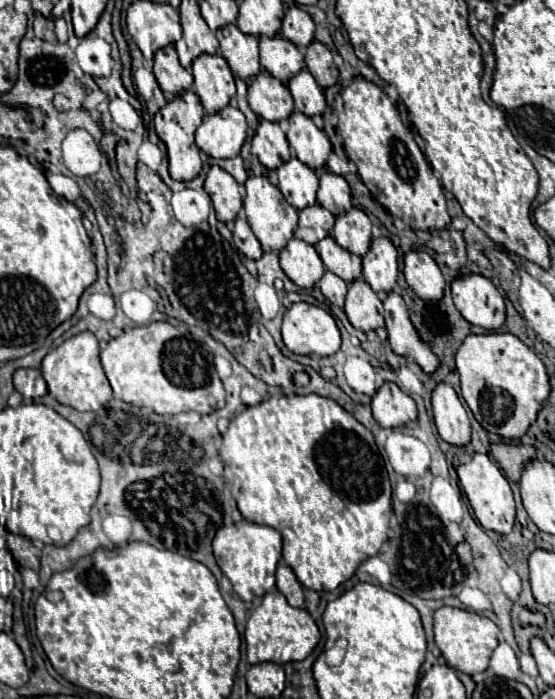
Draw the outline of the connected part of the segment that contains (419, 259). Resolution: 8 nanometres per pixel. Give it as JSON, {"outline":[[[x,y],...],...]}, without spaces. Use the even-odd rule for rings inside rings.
{"outline":[[[426,251],[404,255],[404,277],[410,289],[424,301],[440,301],[444,295],[444,277],[440,267]]]}

